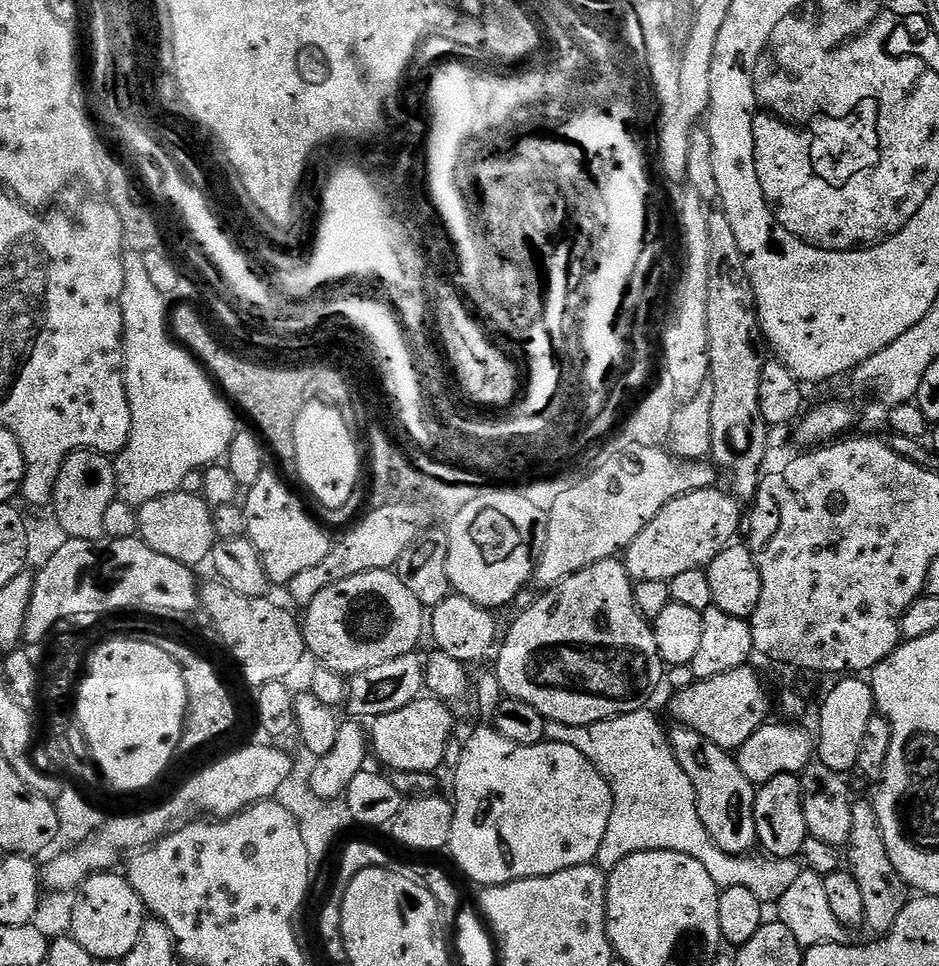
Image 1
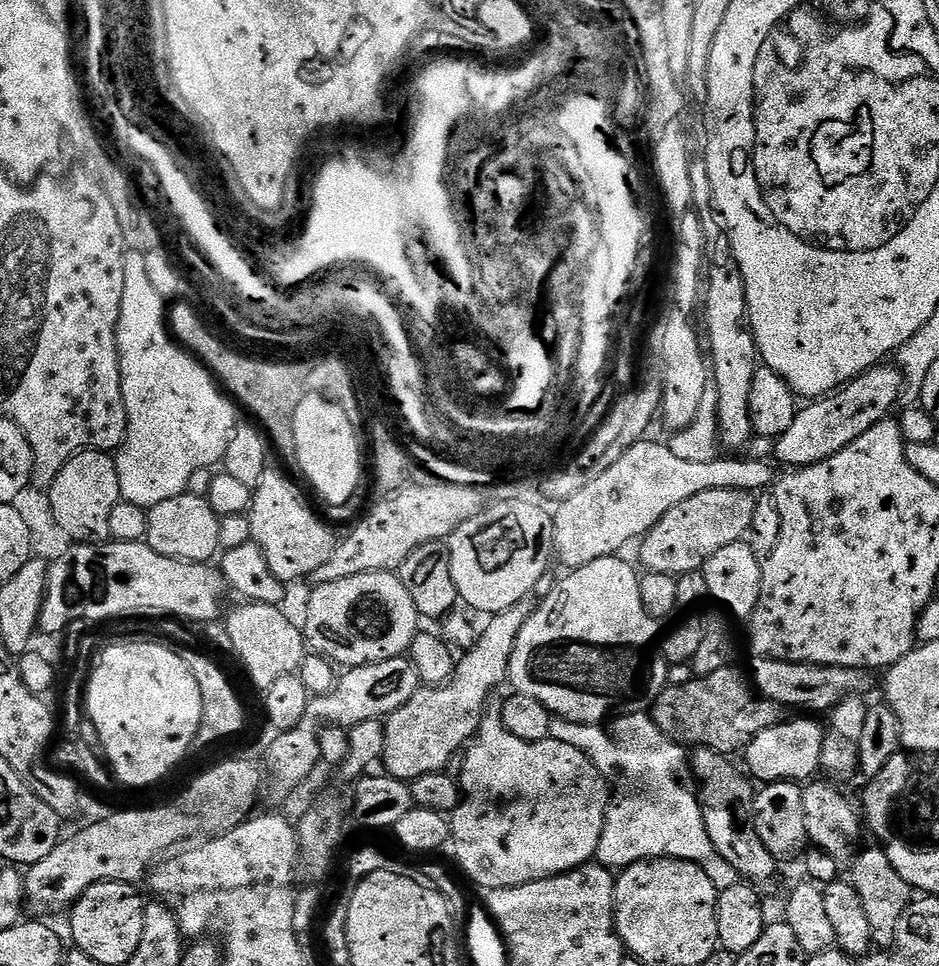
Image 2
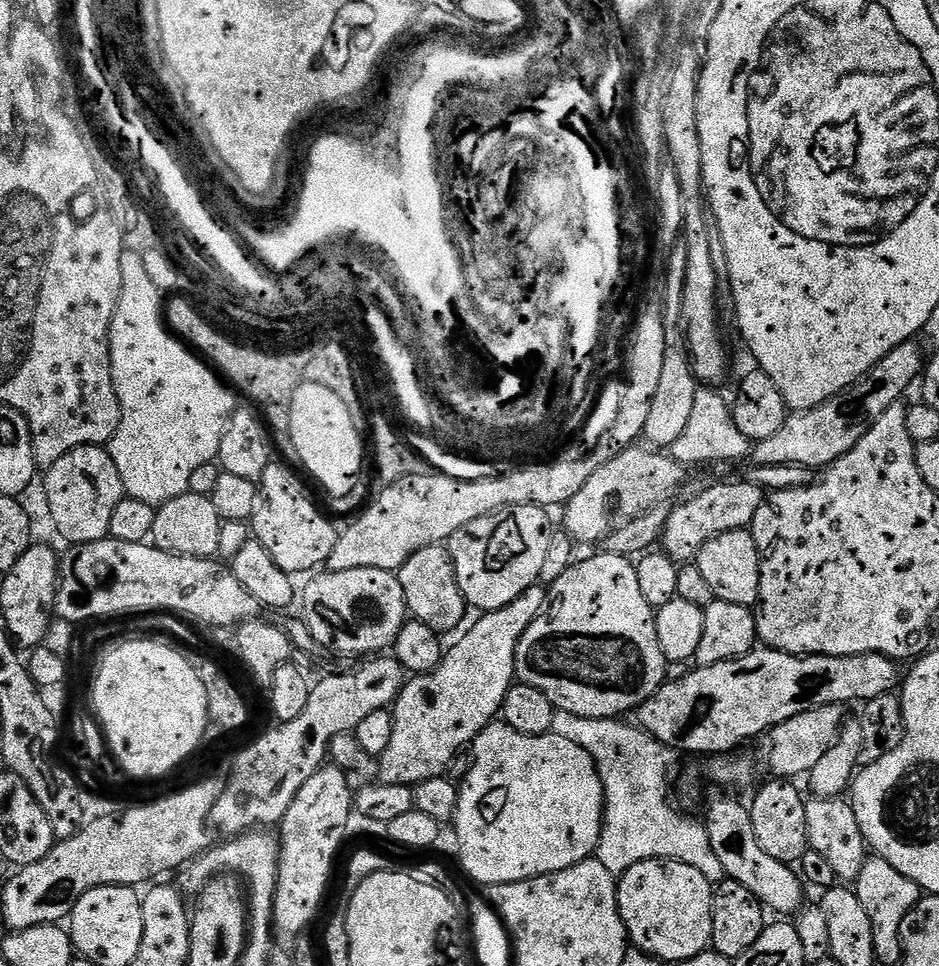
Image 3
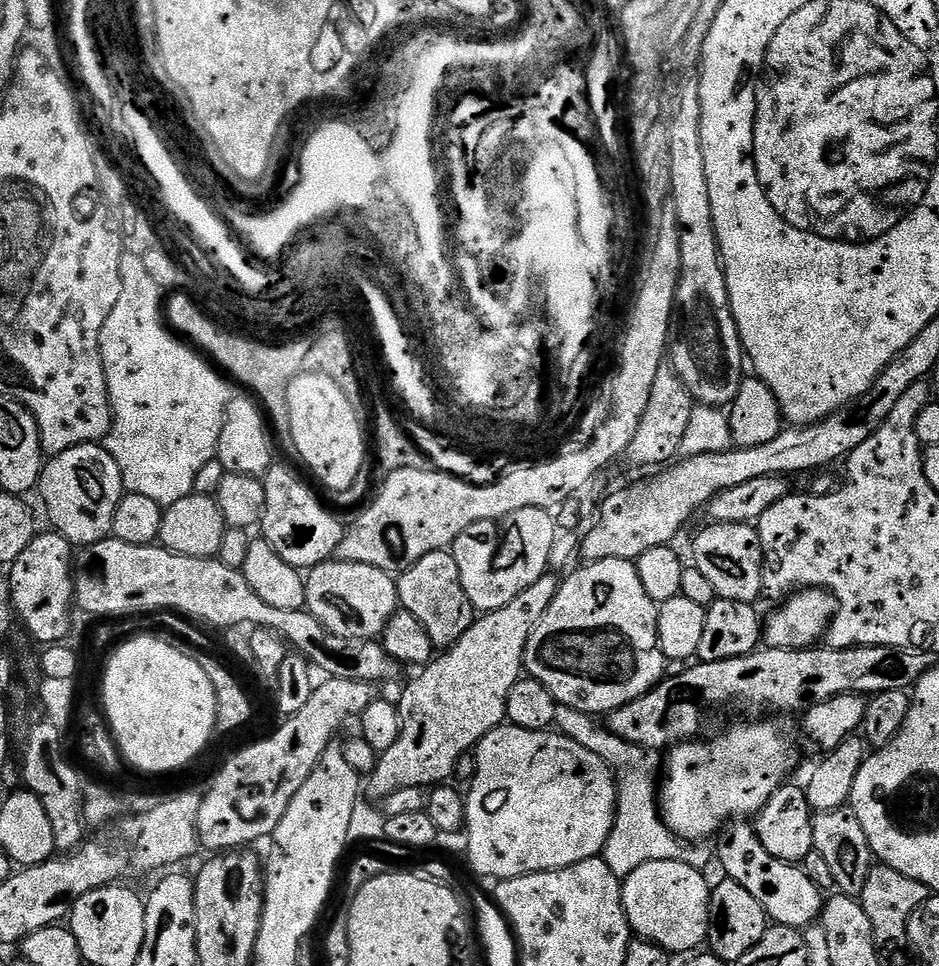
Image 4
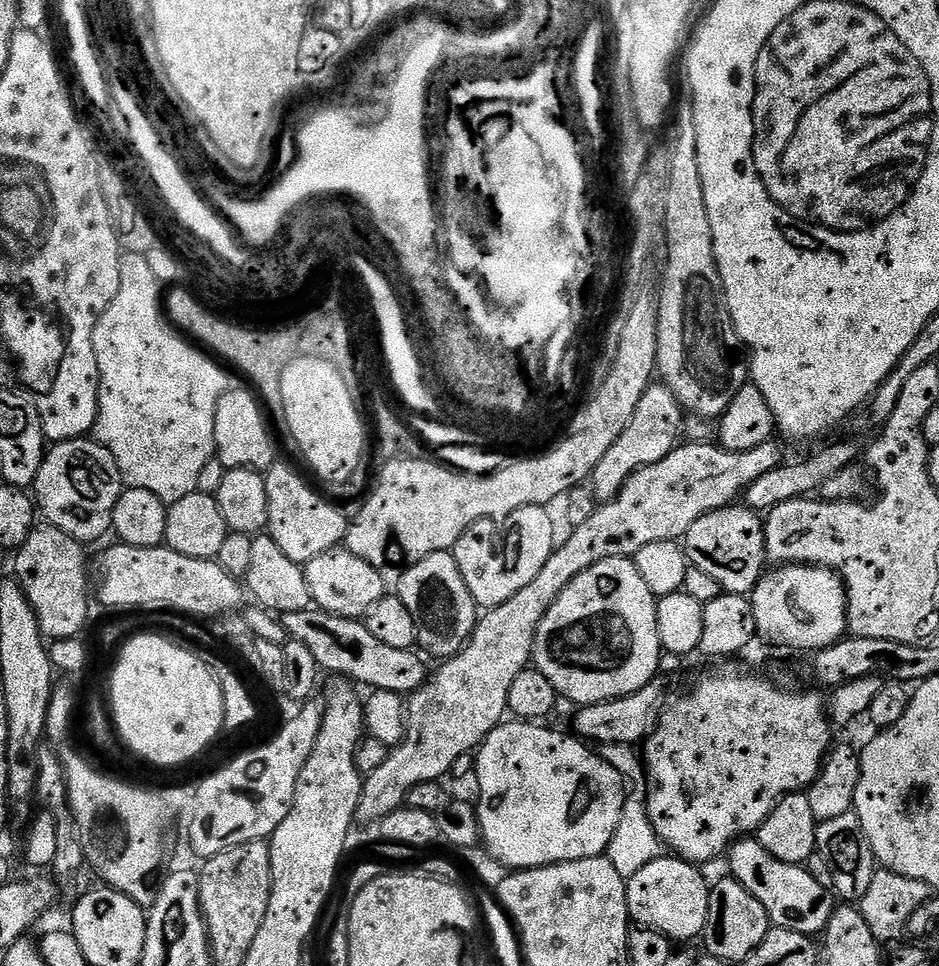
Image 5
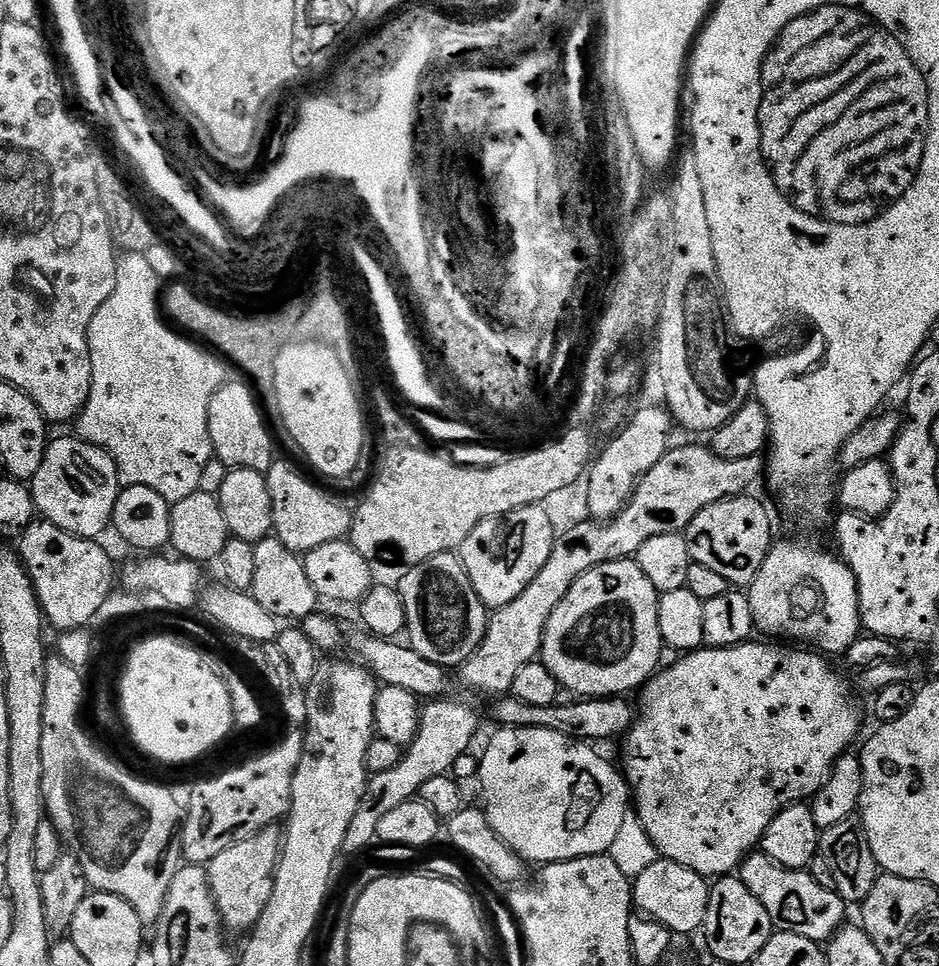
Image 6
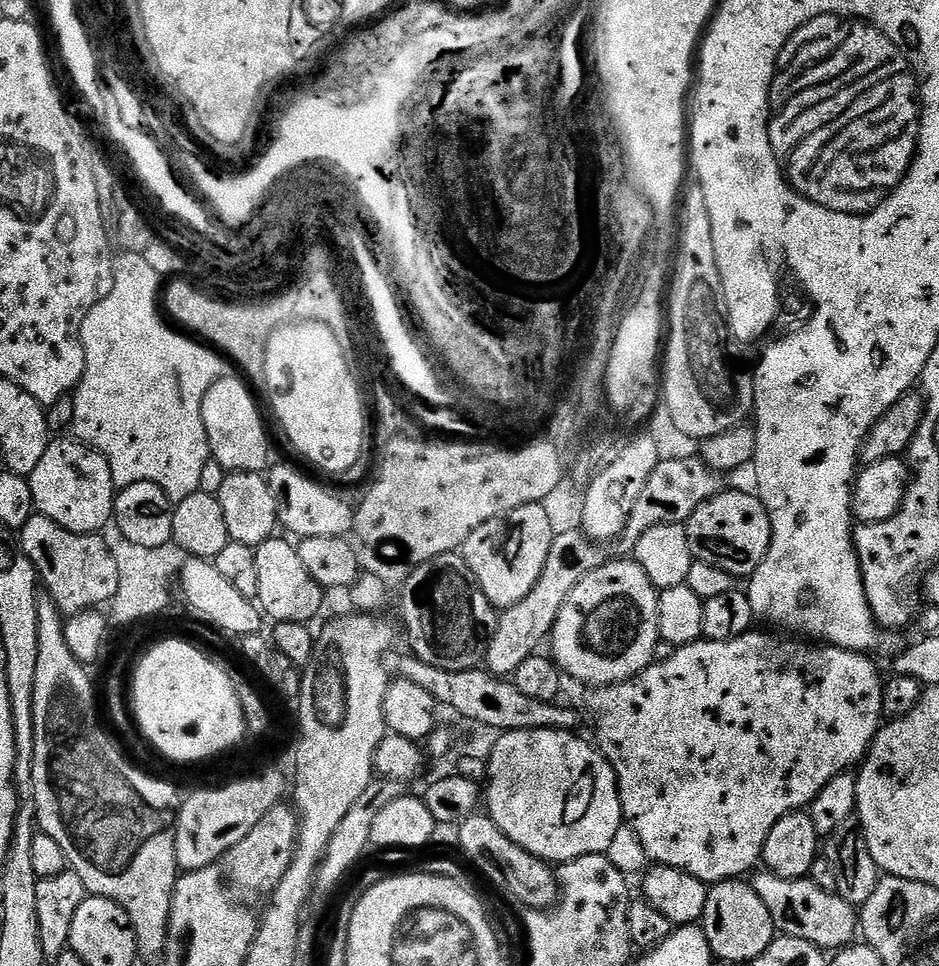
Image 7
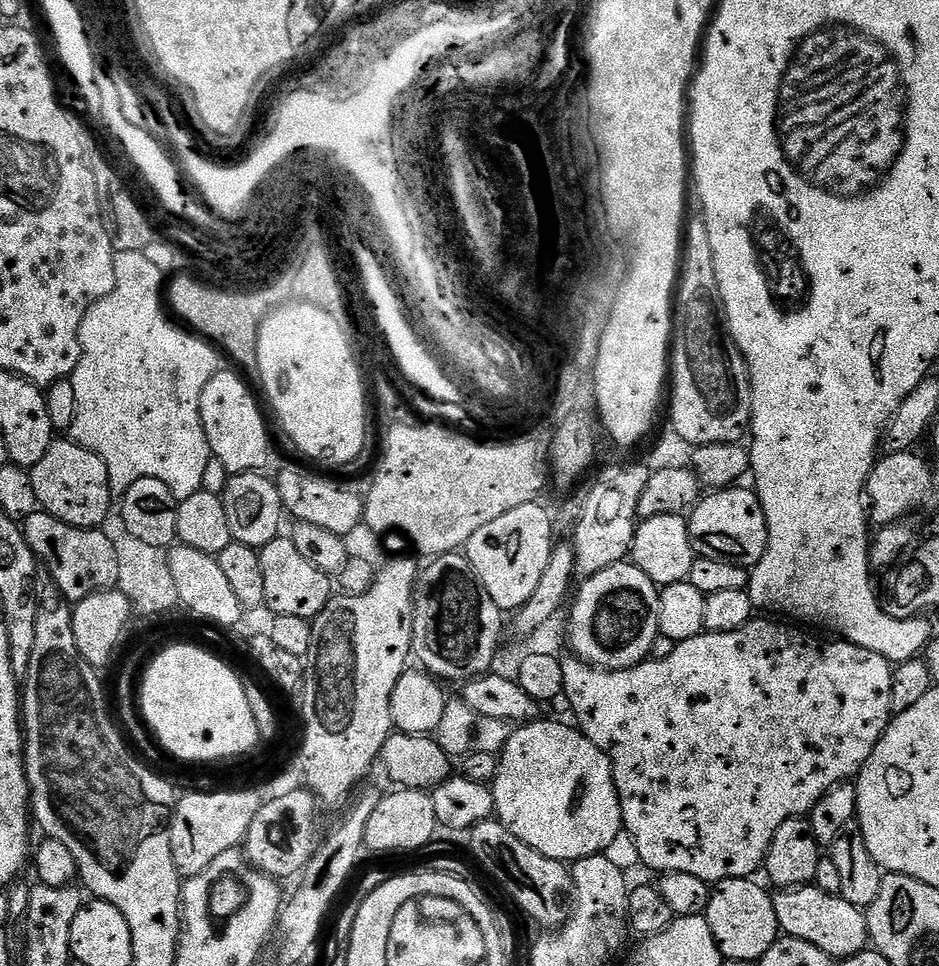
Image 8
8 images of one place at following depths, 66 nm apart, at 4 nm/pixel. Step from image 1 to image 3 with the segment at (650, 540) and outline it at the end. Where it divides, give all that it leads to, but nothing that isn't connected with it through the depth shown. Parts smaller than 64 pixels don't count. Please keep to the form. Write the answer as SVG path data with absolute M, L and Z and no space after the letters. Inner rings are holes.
M747 478L732 480L729 484L712 484L702 489L697 496L690 497L685 504L671 509L668 521L664 524L662 551L665 556L675 560L677 565L695 561L702 546L706 546L710 538L747 529L755 516L760 515L765 504L765 489L754 486Z

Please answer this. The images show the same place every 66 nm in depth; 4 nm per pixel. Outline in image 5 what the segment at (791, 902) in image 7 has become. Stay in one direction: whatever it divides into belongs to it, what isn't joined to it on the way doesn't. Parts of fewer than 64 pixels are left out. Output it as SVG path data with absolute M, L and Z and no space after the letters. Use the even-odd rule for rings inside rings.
M759 839L737 840L726 853L726 868L731 879L746 886L746 890L750 890L750 894L754 894L754 898L766 906L766 914L775 927L816 938L830 922L834 907L833 893L823 889L804 866L778 862L778 858L774 858L760 845Z

